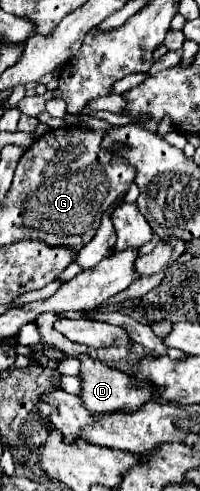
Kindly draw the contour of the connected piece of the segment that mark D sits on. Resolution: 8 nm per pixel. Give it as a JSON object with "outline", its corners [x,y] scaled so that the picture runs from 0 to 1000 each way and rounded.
{"outline":[[[440,721],[390,725],[400,733],[400,762],[390,770],[410,774],[410,823],[450,835],[450,843],[550,843],[570,835],[610,835],[610,839],[660,839],[690,835],[690,827],[710,827],[740,815],[770,815],[790,802],[740,786],[720,790],[680,790],[670,774],[650,770],[650,762],[620,762],[600,754],[550,754],[530,741],[510,737],[470,737]]]}

